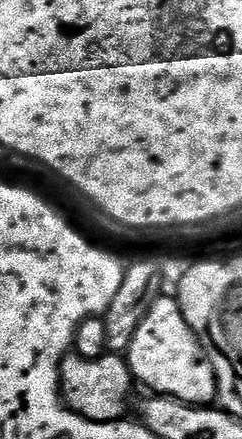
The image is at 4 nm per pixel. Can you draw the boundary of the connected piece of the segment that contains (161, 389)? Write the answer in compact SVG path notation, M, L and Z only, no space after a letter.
M162 297L151 305L147 317L143 317L143 325L139 325L135 332L135 341L131 341L127 362L134 380L140 386L142 383L150 387L150 392L168 395L195 407L207 407L218 402L215 369L191 325L187 325L176 298Z

